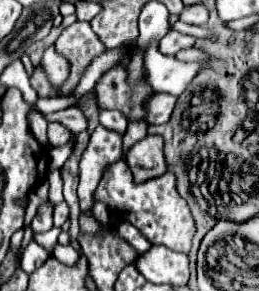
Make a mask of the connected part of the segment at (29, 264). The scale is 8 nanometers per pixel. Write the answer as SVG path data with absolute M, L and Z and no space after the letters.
M32 241L22 257L20 257L20 267L26 271L26 273L34 273L40 265L44 265L44 261L50 257L50 253L46 253L46 249L42 245L38 245L36 241Z

